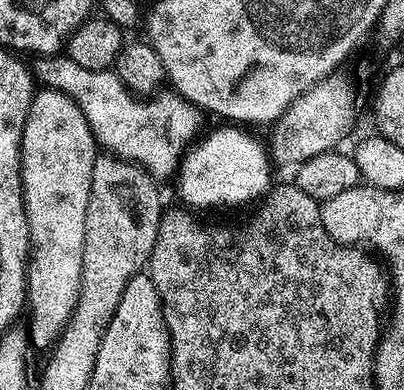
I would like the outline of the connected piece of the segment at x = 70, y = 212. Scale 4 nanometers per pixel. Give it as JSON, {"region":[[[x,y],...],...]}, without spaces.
{"region":[[[37,89],[20,141],[20,182],[24,185],[24,207],[34,247],[28,256],[26,306],[30,314],[32,310],[32,319],[29,320],[26,330],[35,349],[37,346],[38,349],[47,351],[56,342],[66,325],[70,308],[76,305],[80,295],[86,204],[90,204],[90,180],[97,153],[96,138],[92,135],[90,124],[76,101],[61,90]]]}

